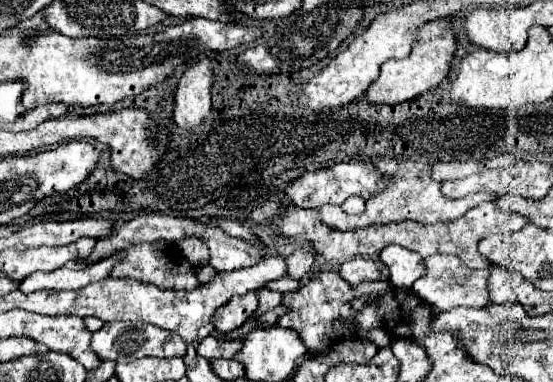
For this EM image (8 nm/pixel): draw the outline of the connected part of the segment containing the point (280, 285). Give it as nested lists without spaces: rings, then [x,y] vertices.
[[[283,277],[283,279],[275,279],[273,283],[267,283],[267,289],[279,291],[279,293],[287,293],[287,291],[297,291],[301,287],[301,281],[295,281],[291,277]]]

